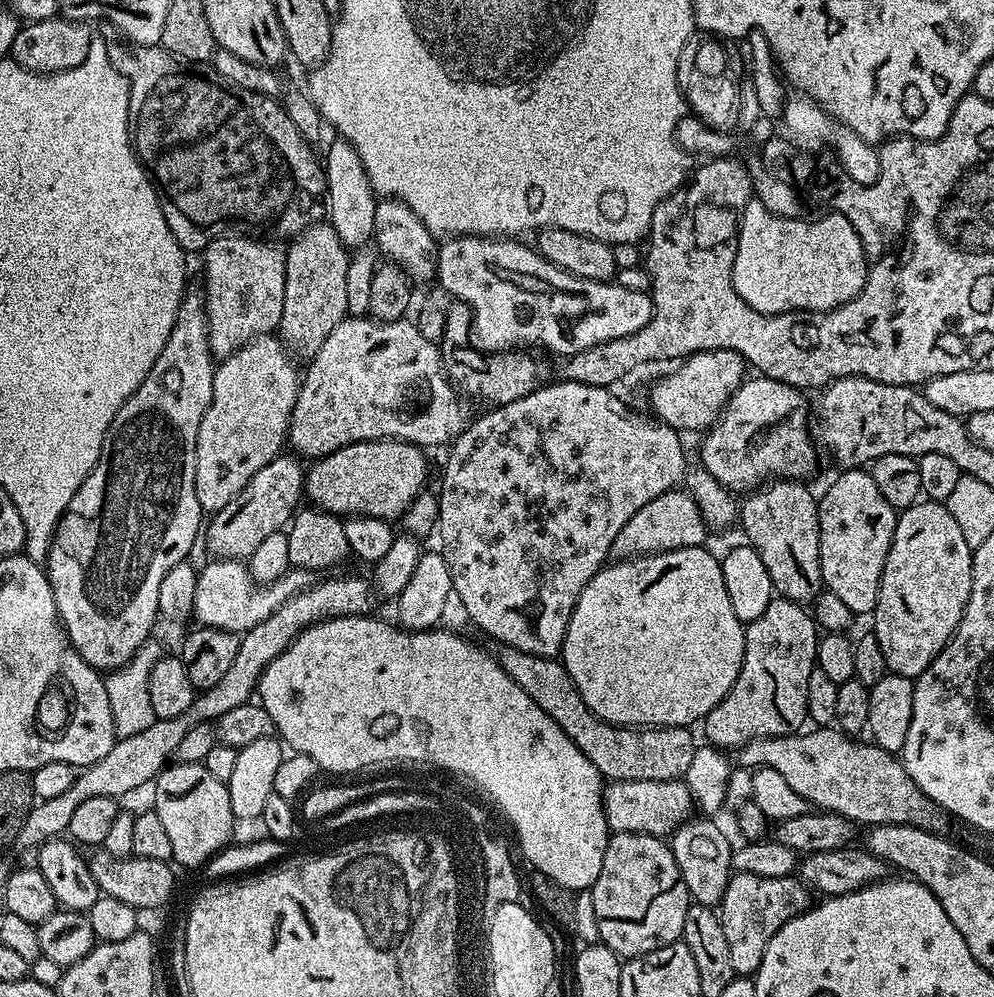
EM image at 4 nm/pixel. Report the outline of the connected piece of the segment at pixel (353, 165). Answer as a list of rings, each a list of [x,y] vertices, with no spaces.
[[[339,138],[333,140],[333,144],[328,148],[328,160],[326,156],[322,164],[326,193],[326,220],[332,225],[344,247],[354,250],[373,239],[374,210],[378,197],[366,174],[366,166],[362,166],[362,158],[358,158],[358,150],[354,150],[354,146],[348,140]]]

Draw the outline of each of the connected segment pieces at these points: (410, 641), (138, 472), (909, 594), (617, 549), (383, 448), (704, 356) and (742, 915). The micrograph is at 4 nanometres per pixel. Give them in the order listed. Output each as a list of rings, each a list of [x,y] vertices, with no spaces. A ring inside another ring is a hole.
[[[361,614],[359,616],[335,616],[332,620],[323,620],[312,624],[302,634],[296,636],[296,640],[260,676],[258,685],[258,700],[263,704],[266,714],[270,714],[272,727],[278,733],[279,739],[292,752],[301,752],[310,758],[325,773],[327,772],[356,772],[367,764],[392,764],[400,756],[414,762],[435,762],[445,764],[452,770],[468,772],[470,778],[478,781],[480,786],[487,786],[492,791],[494,800],[501,804],[505,821],[512,823],[516,831],[516,840],[520,843],[520,852],[533,865],[535,871],[546,874],[554,882],[573,890],[591,889],[593,882],[602,874],[602,858],[606,858],[606,846],[610,829],[604,813],[604,790],[606,781],[600,771],[562,734],[558,722],[506,674],[506,670],[495,655],[483,652],[476,644],[455,636],[452,632],[440,632],[441,630],[429,630],[427,632],[410,632],[395,623],[387,624],[384,620],[375,620],[375,615]]]
[[[188,290],[185,291],[184,301],[178,306],[178,318],[174,322],[174,330],[170,334],[170,338],[166,338],[166,346],[162,346],[162,354],[158,354],[158,362],[154,362],[150,374],[146,374],[142,386],[138,386],[138,390],[134,390],[134,394],[124,403],[122,410],[118,410],[118,414],[112,417],[108,433],[104,435],[104,445],[94,470],[86,478],[86,482],[82,482],[78,494],[74,494],[74,498],[70,498],[70,506],[66,506],[66,510],[56,527],[56,533],[52,535],[46,571],[50,586],[54,590],[56,609],[74,650],[78,650],[78,654],[82,654],[82,658],[91,668],[97,670],[118,669],[123,664],[127,664],[143,644],[149,643],[151,636],[148,635],[151,634],[160,611],[159,590],[162,578],[165,578],[167,571],[172,567],[178,566],[179,563],[187,561],[191,557],[192,547],[196,544],[196,535],[199,532],[201,535],[202,520],[200,524],[200,516],[202,517],[202,509],[198,502],[198,494],[194,494],[194,458],[198,442],[198,426],[210,406],[210,398],[212,397],[213,371],[214,357],[208,341],[208,315],[204,309],[204,297],[199,291]]]
[[[925,499],[912,504],[897,515],[896,529],[890,550],[880,579],[880,589],[876,599],[876,628],[878,646],[882,646],[882,655],[886,657],[889,673],[897,676],[915,678],[921,676],[938,658],[938,654],[956,633],[958,622],[966,610],[972,585],[973,548],[962,538],[962,529],[943,503]]]
[[[671,490],[658,494],[656,498],[642,506],[622,531],[614,538],[611,555],[616,560],[631,560],[638,556],[651,556],[658,552],[669,552],[679,548],[699,548],[710,536],[707,525],[694,497],[684,490]]]
[[[364,440],[360,444],[351,444],[329,456],[321,456],[313,468],[307,469],[304,478],[304,496],[309,505],[324,512],[347,518],[349,516],[373,516],[379,520],[395,521],[403,514],[421,492],[425,491],[428,480],[429,457],[425,449],[408,444],[404,440]]]
[[[714,350],[695,352],[675,365],[673,372],[660,376],[648,392],[655,418],[681,433],[703,433],[720,419],[720,413],[728,404],[728,399],[736,393],[738,385],[746,379],[746,362],[734,350]]]
[[[741,872],[733,875],[724,891],[724,899],[718,905],[718,915],[722,934],[726,934],[730,946],[730,963],[737,976],[755,977],[770,938],[774,938],[790,918],[808,911],[808,896],[810,890],[795,875],[782,878],[762,878],[758,874]]]

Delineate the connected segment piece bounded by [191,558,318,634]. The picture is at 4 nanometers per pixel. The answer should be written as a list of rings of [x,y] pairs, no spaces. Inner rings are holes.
[[[219,558],[211,562],[213,564],[199,569],[191,615],[196,618],[197,625],[237,634],[249,632],[254,626],[258,626],[258,622],[266,622],[266,618],[270,618],[270,614],[274,614],[274,610],[278,610],[278,606],[282,606],[286,598],[294,598],[294,594],[306,590],[318,580],[315,572],[289,567],[274,582],[259,584],[248,573],[247,563]]]

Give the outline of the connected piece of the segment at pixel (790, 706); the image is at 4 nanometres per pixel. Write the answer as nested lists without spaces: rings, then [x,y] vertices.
[[[773,598],[762,610],[762,618],[747,621],[742,670],[722,702],[704,717],[705,741],[721,750],[736,750],[751,740],[801,731],[808,720],[806,682],[817,667],[817,643],[818,625],[813,613],[795,600]]]

